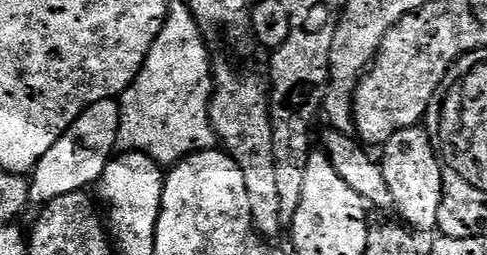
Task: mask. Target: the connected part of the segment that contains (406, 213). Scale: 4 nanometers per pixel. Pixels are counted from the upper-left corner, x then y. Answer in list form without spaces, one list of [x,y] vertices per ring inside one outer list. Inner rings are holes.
[[[418,125],[399,130],[381,150],[383,175],[385,184],[388,185],[394,213],[399,213],[398,217],[415,232],[434,231],[438,227],[443,195],[443,168],[437,146],[432,135],[430,138],[423,129],[422,125]]]

